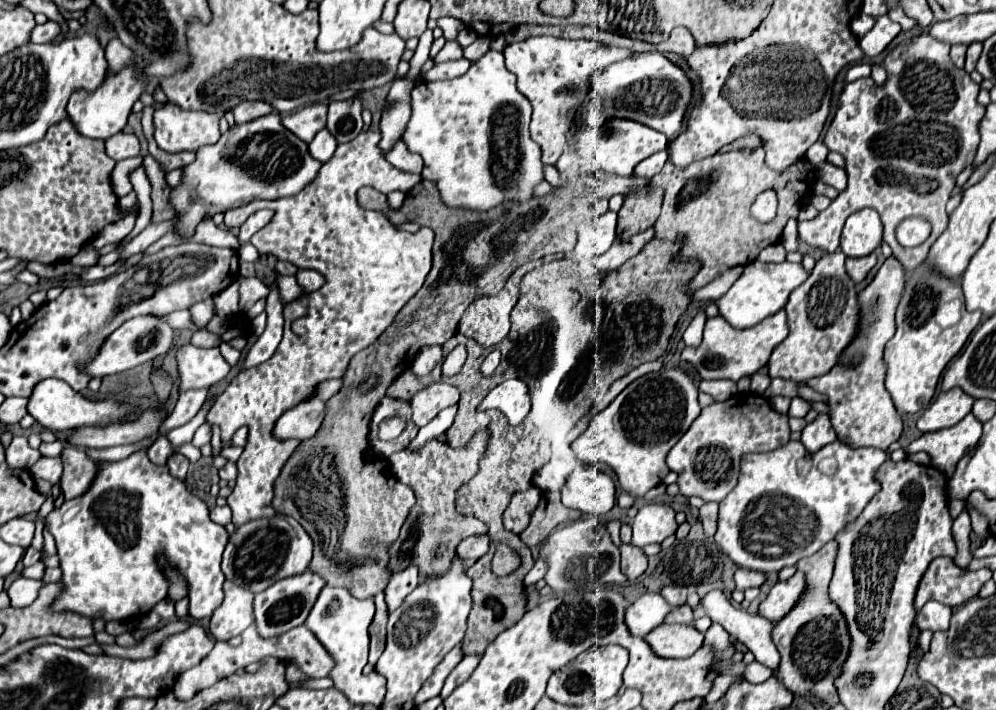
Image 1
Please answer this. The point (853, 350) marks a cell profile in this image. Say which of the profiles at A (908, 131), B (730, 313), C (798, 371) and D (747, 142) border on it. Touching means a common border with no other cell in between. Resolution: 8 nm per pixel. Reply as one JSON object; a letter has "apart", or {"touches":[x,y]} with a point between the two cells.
{"A":{"touches":[900,262]},"B":"apart","C":{"touches":[845,345]},"D":"apart"}

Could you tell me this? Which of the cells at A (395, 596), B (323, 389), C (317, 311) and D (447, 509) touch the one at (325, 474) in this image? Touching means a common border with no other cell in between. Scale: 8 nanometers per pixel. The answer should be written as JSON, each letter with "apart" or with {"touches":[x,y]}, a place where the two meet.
{"A":{"touches":[387,583]},"B":{"touches":[335,393]},"C":{"touches":[425,277]},"D":{"touches":[395,478]}}

